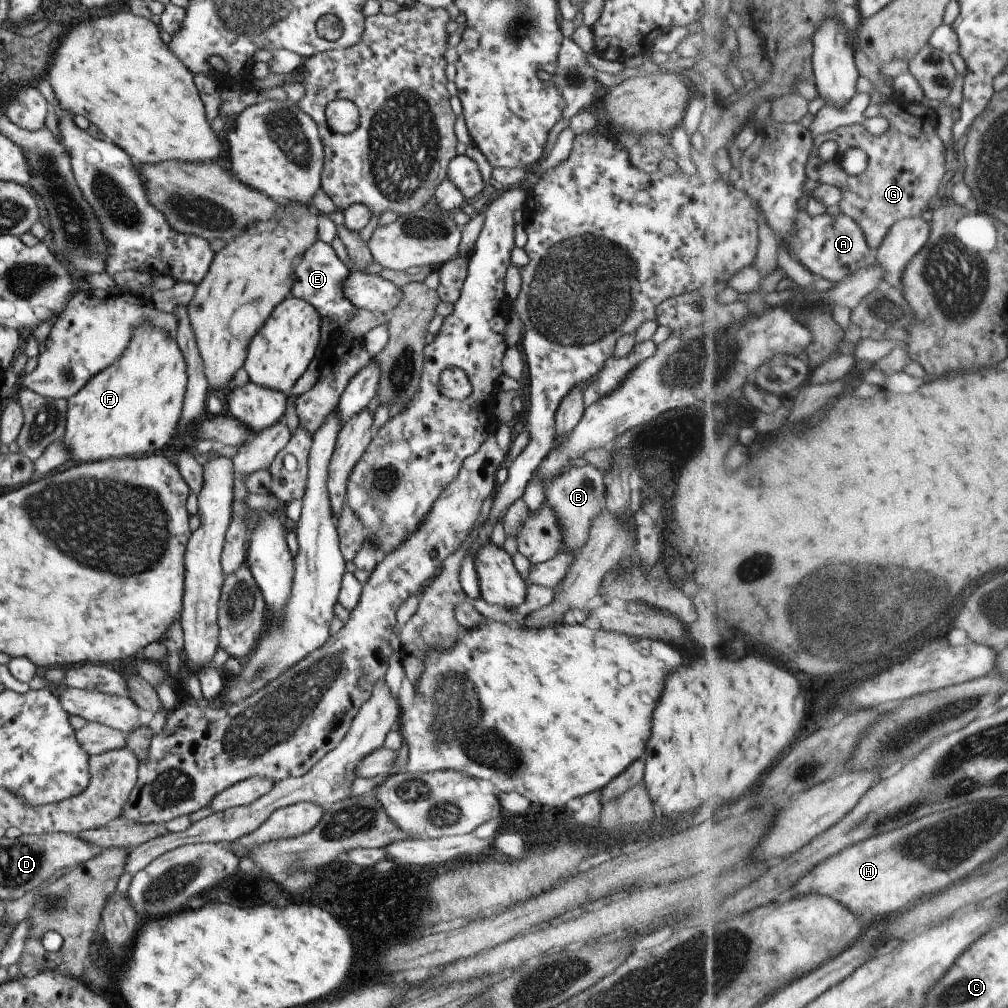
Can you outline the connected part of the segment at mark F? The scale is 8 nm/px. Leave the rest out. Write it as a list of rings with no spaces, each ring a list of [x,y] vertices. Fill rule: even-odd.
[[[143,322],[141,326],[131,330],[129,342],[121,356],[66,399],[65,430],[60,440],[65,448],[69,448],[75,464],[145,456],[157,452],[175,435],[186,386],[185,360],[181,358],[175,336],[167,336],[159,328],[153,328],[149,322]]]

